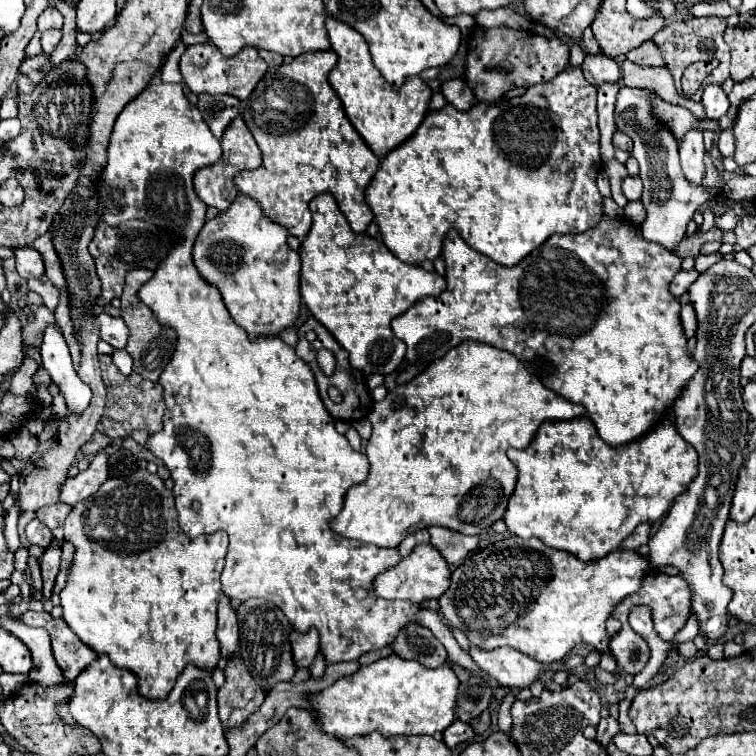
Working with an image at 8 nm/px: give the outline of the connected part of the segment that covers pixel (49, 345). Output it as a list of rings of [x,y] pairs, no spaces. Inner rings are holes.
[[[49,324],[45,328],[41,344],[41,360],[49,376],[59,384],[59,390],[67,400],[69,412],[83,412],[89,406],[91,390],[87,384],[79,380],[77,372],[73,370],[69,346],[55,324]]]

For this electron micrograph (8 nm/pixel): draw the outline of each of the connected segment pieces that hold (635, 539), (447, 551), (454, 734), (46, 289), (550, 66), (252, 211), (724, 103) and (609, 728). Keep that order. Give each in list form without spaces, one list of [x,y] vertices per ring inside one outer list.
[[[643,524],[643,526],[637,526],[635,530],[633,530],[633,534],[623,542],[623,550],[637,550],[639,546],[643,546],[643,544],[647,544],[647,540],[649,540],[649,530],[651,530],[651,524]]]
[[[431,526],[429,534],[431,546],[439,550],[439,554],[445,558],[447,564],[459,564],[479,544],[479,536],[455,534],[455,530],[443,530],[439,526]]]
[[[455,720],[455,722],[443,732],[443,742],[445,742],[447,748],[453,748],[453,746],[457,746],[457,744],[461,744],[461,742],[471,740],[473,736],[475,736],[475,734],[473,734],[473,730],[471,730],[469,724],[465,724],[465,722],[461,722],[461,720]]]
[[[37,278],[37,280],[27,280],[29,282],[29,290],[37,292],[43,298],[43,304],[49,310],[57,308],[59,302],[59,290],[49,282],[49,278]]]
[[[477,26],[469,42],[469,54],[465,60],[465,80],[471,86],[477,100],[499,102],[511,88],[529,88],[541,82],[553,80],[569,62],[567,42],[553,38],[547,40],[533,32],[511,30],[507,26],[483,28]]]
[[[237,194],[227,210],[205,222],[195,240],[193,262],[197,270],[207,282],[219,288],[231,318],[245,328],[251,338],[259,334],[279,334],[279,330],[293,326],[299,314],[299,254],[289,250],[283,268],[275,268],[273,262],[275,250],[287,242],[287,236],[287,228],[283,230],[283,226],[265,218],[259,202],[247,194]]]
[[[707,86],[701,98],[707,120],[719,120],[729,110],[729,98],[721,86]]]
[[[605,716],[597,726],[597,742],[601,746],[607,746],[617,732],[619,732],[619,722],[613,716]]]

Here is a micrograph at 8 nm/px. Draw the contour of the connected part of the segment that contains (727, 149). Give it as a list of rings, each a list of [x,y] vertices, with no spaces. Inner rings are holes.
[[[732,129],[719,134],[718,148],[722,155],[732,157],[735,151],[735,139]]]

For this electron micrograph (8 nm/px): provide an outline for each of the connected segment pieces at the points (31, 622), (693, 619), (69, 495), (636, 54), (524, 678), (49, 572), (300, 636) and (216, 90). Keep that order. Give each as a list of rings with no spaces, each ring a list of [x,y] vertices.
[[[27,610],[19,616],[19,620],[27,626],[41,626],[49,632],[55,660],[69,682],[73,682],[85,666],[97,660],[97,652],[87,648],[87,644],[77,638],[77,634],[67,626],[67,622],[63,622],[63,618],[53,618],[49,612]]]
[[[691,614],[685,628],[675,636],[675,642],[685,642],[685,640],[693,640],[695,636],[699,634],[699,622],[697,622],[697,616]]]
[[[97,454],[93,458],[93,462],[89,464],[87,470],[79,472],[77,476],[69,476],[59,492],[59,500],[73,506],[75,502],[89,498],[91,494],[95,494],[99,490],[99,486],[109,478],[107,472],[107,456],[105,454]]]
[[[645,40],[641,46],[637,46],[633,52],[627,54],[627,60],[635,60],[637,64],[647,64],[647,66],[665,66],[659,48],[655,46],[653,40]]]
[[[471,644],[471,658],[483,672],[495,678],[503,688],[529,688],[533,682],[545,684],[549,674],[547,666],[507,646],[483,652]]]
[[[53,540],[39,564],[41,564],[41,576],[43,576],[43,598],[51,598],[51,592],[53,592],[53,582],[55,582],[55,576],[59,572],[59,562],[61,562],[61,546],[59,546],[59,540]]]
[[[309,628],[307,632],[291,632],[291,646],[293,646],[293,658],[299,668],[309,668],[315,654],[319,652],[319,634],[315,628]]]
[[[193,44],[187,46],[187,50],[181,56],[183,80],[195,94],[203,94],[203,92],[213,96],[229,94],[239,100],[247,100],[255,90],[255,86],[259,84],[259,80],[265,76],[265,72],[267,72],[267,64],[261,56],[257,58],[255,48],[247,48],[235,58],[223,58],[223,54],[219,54],[219,50],[215,50],[215,46],[211,44]]]

